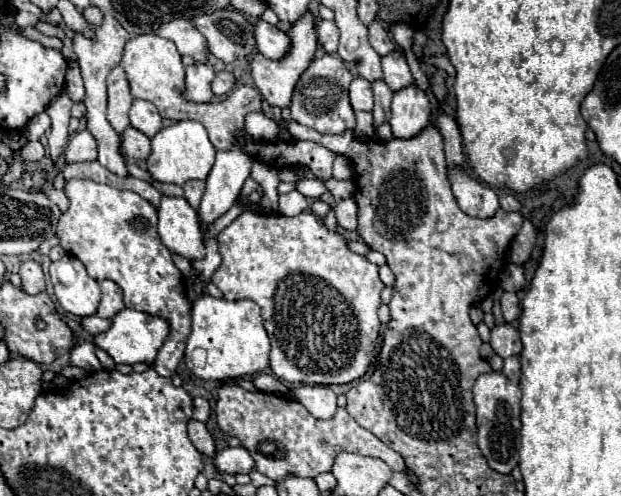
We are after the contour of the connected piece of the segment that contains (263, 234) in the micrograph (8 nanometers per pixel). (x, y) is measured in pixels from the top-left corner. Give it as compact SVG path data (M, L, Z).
M244 212L242 216L238 216L228 228L224 228L218 234L218 244L220 244L220 254L222 254L222 266L214 272L212 282L222 290L226 300L242 300L242 298L250 298L254 300L260 308L262 308L262 318L264 318L264 326L266 332L270 336L272 342L272 352L270 352L270 368L276 374L276 378L280 378L282 382L292 382L292 384L346 384L352 382L356 378L362 378L370 366L370 362L376 356L376 342L380 336L380 320L378 320L378 306L380 306L380 290L384 288L384 284L378 278L378 266L370 264L364 256L358 256L354 252L348 250L344 238L336 232L328 232L326 226L322 224L320 218L316 218L310 212L302 212L294 218L282 216L282 214L270 214L270 216L262 216L262 214L252 214L252 212Z

